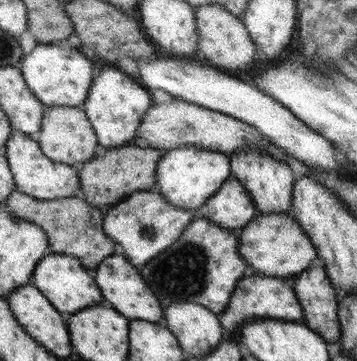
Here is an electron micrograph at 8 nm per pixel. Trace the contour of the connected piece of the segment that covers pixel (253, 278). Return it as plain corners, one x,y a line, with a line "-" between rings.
249,272
236,284
236,289
232,292
231,304
222,315
219,315
219,319
223,323
224,331
228,333
228,335
224,335
224,341
240,342
240,327
238,326
244,324
244,321
272,319
302,323
304,311
295,290
292,286
286,286
282,278

